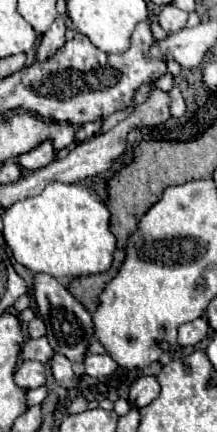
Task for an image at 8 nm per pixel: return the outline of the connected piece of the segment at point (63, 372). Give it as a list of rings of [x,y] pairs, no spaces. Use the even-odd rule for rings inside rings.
[[[55,354],[53,356],[53,364],[51,364],[51,370],[53,370],[53,376],[57,380],[57,384],[65,390],[71,390],[75,388],[75,374],[71,370],[71,362],[61,356],[61,354]]]

